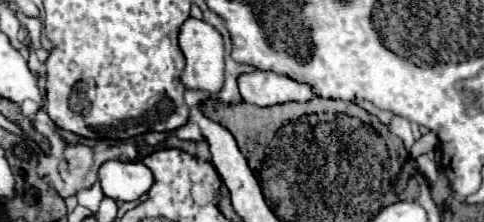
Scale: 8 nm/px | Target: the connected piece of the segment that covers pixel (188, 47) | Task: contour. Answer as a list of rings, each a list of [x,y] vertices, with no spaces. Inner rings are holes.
[[[188,17],[180,25],[178,45],[182,49],[182,55],[186,57],[186,69],[182,73],[182,83],[188,89],[204,89],[210,93],[220,91],[224,83],[224,43],[222,43],[222,35],[218,33],[218,29],[206,23],[204,19]]]

